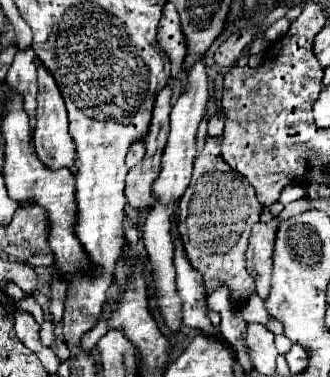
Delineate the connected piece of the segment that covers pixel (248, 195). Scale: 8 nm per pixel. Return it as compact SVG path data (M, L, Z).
M205 147L195 161L193 179L179 201L179 233L191 265L205 279L205 289L211 291L217 285L227 285L237 307L255 291L255 281L245 269L245 249L249 231L259 221L261 211L263 205L257 201L251 185L243 183L241 175L223 163L221 147Z

